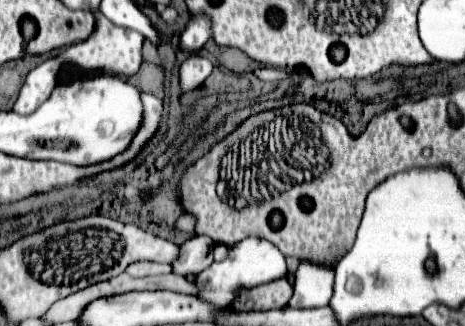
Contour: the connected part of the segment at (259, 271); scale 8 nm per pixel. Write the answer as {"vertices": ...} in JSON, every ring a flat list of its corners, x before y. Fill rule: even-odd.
{"vertices":[[248,237,242,239,234,245,226,245,228,247,228,255,222,261,214,261,208,269,204,269,196,281,198,285,202,285,202,295,206,297,206,301,214,301,216,305,222,307,230,307,232,305,232,297,234,297,234,289,238,287,254,287,254,285,262,285,262,283,270,283,278,277,286,277,286,261,284,255,278,251,276,245,272,245,266,239,258,239,258,237]]}

